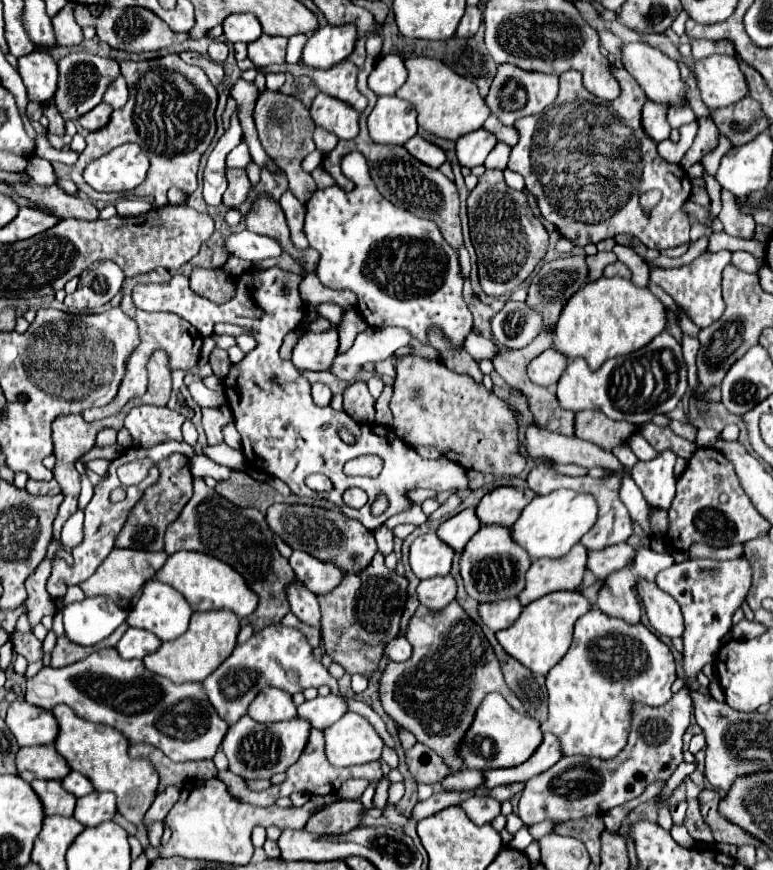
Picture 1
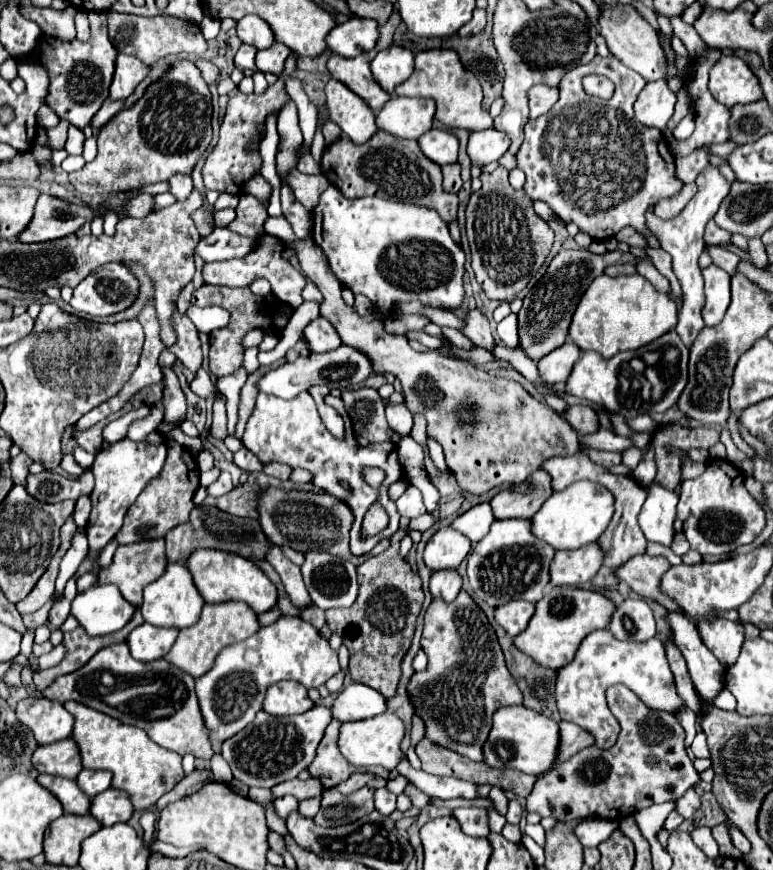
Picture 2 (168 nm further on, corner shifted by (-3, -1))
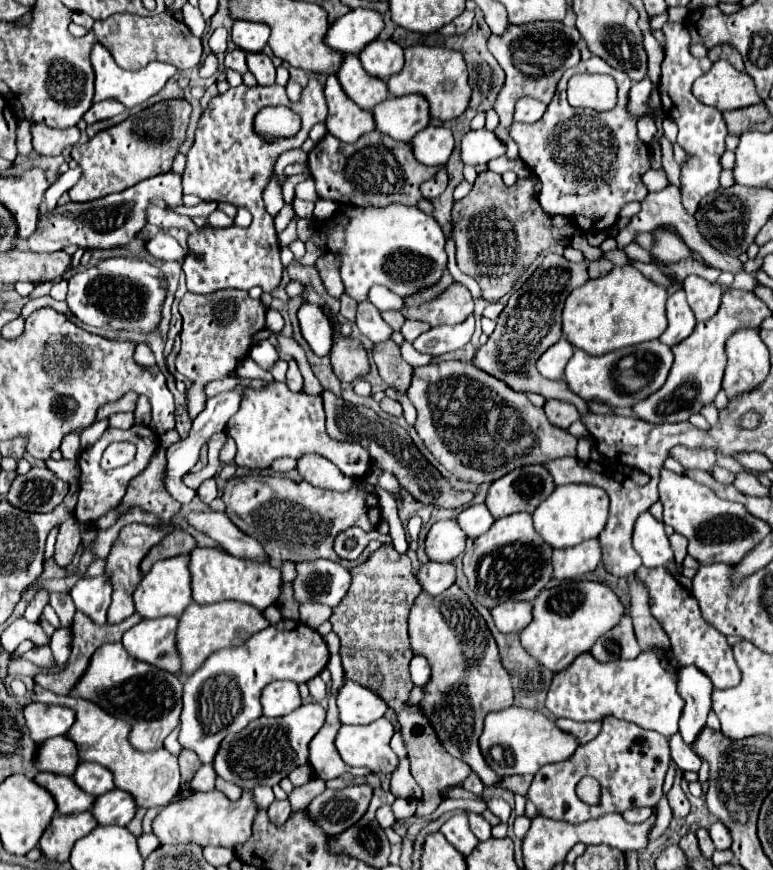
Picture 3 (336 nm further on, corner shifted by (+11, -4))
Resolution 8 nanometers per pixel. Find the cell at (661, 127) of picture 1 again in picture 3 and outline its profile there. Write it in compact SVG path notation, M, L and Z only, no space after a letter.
M644 78L632 86L630 96L628 96L628 108L636 120L640 120L642 116L654 114L654 108L648 104L652 90L654 90L654 84L650 78Z

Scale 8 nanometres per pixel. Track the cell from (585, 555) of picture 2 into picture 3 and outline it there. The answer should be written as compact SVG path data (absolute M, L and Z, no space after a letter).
M586 540L572 548L562 548L552 552L552 566L554 566L554 578L556 580L574 580L582 574L588 574L596 570L600 564L600 544L598 540Z

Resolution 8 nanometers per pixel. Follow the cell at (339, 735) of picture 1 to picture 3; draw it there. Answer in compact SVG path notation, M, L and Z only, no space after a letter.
M378 718L366 726L342 726L336 748L348 766L366 766L374 774L390 774L398 766L398 756L390 748L392 722Z

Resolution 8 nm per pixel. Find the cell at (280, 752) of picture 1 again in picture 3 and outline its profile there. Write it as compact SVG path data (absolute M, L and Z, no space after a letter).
M304 704L282 718L260 716L244 730L228 734L222 740L214 756L214 770L220 778L240 786L242 790L254 790L256 786L276 786L288 776L292 768L308 762L308 744L322 728L324 718L326 710L320 704Z

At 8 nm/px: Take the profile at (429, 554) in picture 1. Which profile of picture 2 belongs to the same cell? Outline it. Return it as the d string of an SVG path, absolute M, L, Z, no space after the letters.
M442 527L430 537L424 549L424 563L432 571L456 569L466 559L468 553L470 553L470 539L460 531L456 531L454 527Z

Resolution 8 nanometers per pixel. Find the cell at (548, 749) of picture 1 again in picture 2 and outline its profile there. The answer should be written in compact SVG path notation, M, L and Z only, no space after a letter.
M562 721L560 723L560 757L556 763L576 755L578 751L594 745L594 735L580 729L576 723L568 723L568 721Z

